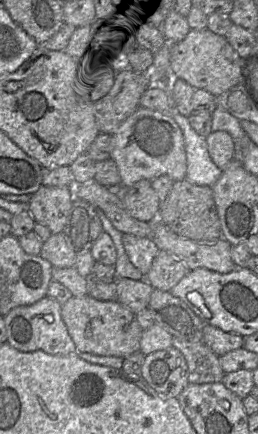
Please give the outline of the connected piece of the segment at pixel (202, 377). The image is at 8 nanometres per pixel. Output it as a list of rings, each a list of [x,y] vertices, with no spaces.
[[[173,338],[173,347],[178,349],[188,365],[188,381],[192,384],[222,382],[224,371],[220,359],[204,342],[188,342]]]

